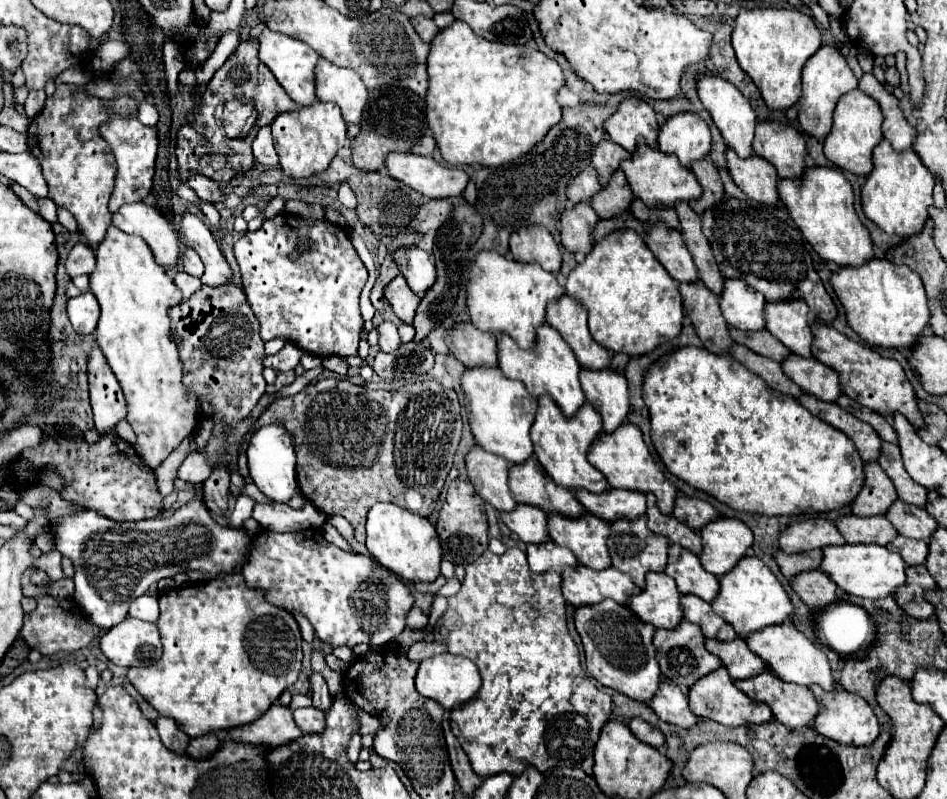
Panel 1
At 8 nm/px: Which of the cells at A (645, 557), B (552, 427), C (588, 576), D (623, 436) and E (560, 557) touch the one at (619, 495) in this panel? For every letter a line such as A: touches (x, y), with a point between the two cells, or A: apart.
A: touches (628, 518)
B: touches (591, 490)
C: apart
D: touches (626, 488)
E: apart

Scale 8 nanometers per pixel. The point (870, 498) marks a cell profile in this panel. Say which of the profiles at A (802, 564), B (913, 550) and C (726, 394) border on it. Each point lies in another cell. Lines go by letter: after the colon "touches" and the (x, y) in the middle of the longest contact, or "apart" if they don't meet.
A: apart
B: apart
C: touches (862, 483)

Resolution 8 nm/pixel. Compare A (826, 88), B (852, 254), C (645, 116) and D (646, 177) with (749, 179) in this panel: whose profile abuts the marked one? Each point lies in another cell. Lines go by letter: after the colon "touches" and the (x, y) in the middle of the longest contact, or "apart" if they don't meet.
A: apart
B: touches (777, 190)
C: apart
D: apart

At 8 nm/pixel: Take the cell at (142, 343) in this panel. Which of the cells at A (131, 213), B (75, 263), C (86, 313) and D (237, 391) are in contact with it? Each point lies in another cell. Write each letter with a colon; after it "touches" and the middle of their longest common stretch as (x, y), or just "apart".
A: touches (144, 242)
B: touches (95, 261)
C: touches (99, 309)
D: touches (179, 354)

